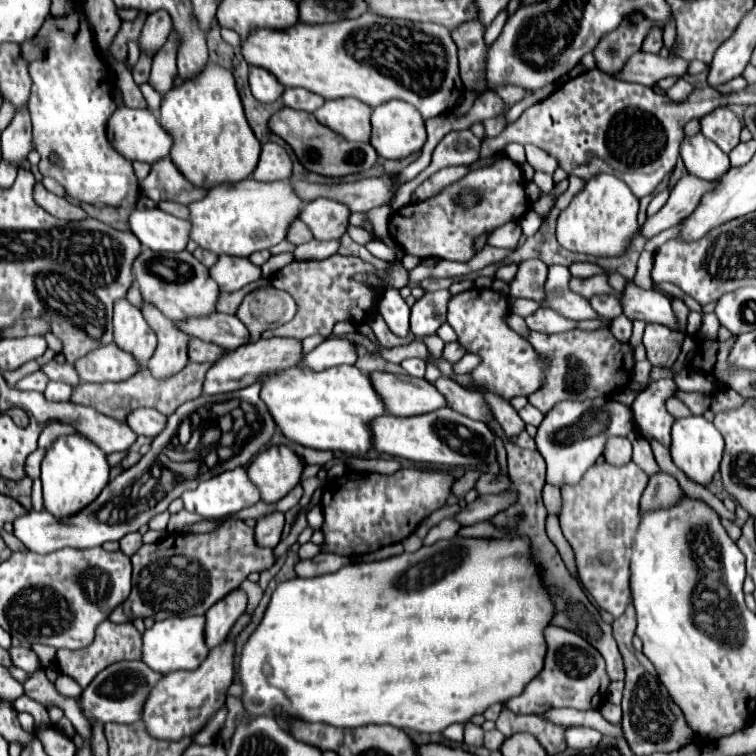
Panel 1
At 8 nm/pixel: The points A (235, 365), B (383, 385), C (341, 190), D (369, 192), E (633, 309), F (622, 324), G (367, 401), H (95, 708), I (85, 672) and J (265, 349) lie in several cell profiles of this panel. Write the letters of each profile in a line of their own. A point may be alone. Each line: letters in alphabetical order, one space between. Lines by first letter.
A J
B
C D
E
F
G
H
I

